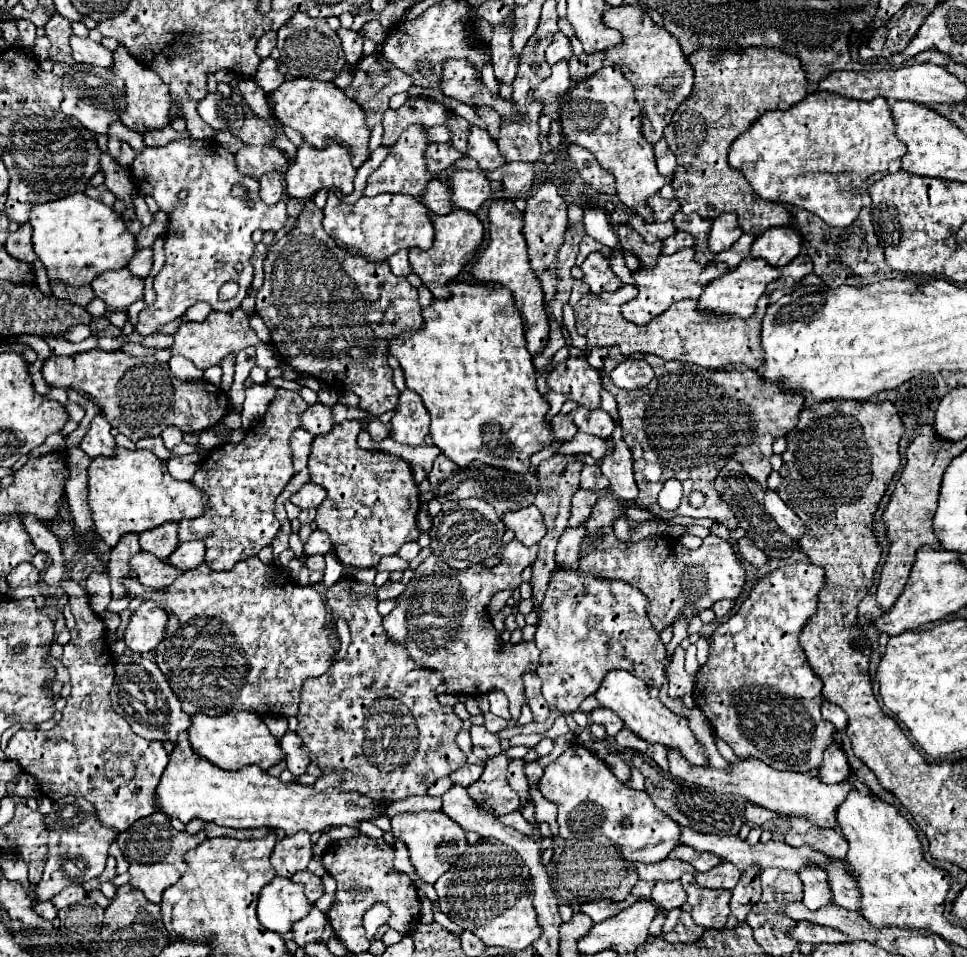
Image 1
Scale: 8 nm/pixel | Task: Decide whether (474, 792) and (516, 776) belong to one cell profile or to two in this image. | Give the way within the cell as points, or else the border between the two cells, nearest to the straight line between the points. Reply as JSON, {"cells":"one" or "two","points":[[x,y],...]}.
{"cells":"two","points":[[509,761],[507,768],[507,778],[510,787],[513,790],[516,790],[516,793],[519,795],[519,810]]}

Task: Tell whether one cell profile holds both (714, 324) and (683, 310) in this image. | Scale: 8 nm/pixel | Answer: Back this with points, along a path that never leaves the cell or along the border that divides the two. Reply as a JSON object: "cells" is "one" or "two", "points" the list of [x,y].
{"cells":"one","points":[[699,319]]}

